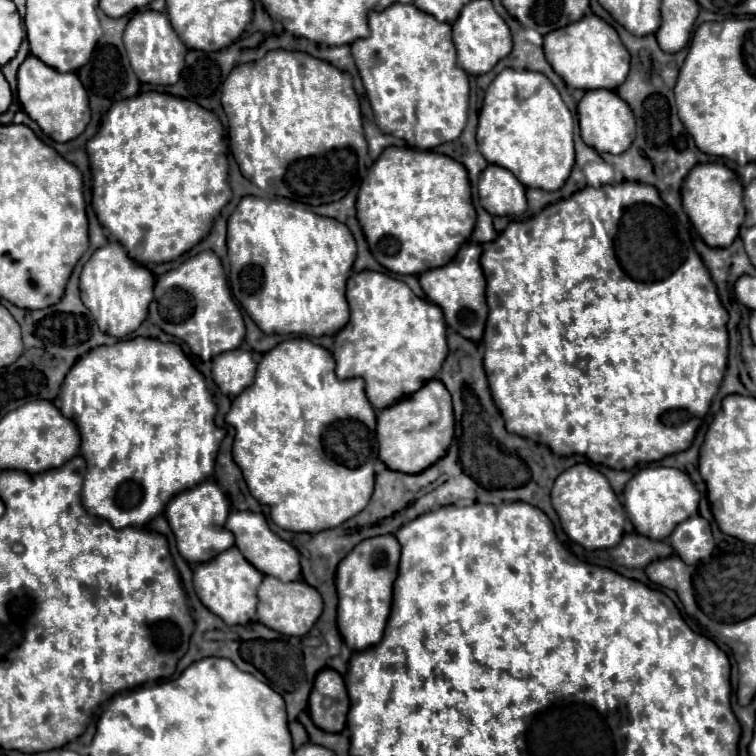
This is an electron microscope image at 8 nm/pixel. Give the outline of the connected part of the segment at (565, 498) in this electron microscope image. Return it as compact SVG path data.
M576 464L556 478L552 488L552 506L560 516L562 530L570 536L570 540L578 542L586 550L612 548L622 538L626 520L624 506L618 502L608 480L588 464Z

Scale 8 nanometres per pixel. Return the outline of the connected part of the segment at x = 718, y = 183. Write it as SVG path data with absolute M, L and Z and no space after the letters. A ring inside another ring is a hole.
M698 164L686 176L682 184L682 206L696 232L710 248L728 248L738 236L746 214L743 191L740 178L724 164Z

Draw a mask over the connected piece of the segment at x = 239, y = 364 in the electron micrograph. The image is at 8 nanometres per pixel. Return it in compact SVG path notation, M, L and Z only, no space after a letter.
M230 350L212 360L212 378L222 394L238 396L254 382L256 362L246 350Z

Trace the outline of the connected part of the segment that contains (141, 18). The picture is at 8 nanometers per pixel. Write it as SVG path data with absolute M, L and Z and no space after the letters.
M154 10L136 12L124 30L124 46L126 46L128 58L130 58L130 66L142 84L172 86L178 82L180 72L184 68L186 46L174 32L174 28L164 12L154 12Z

